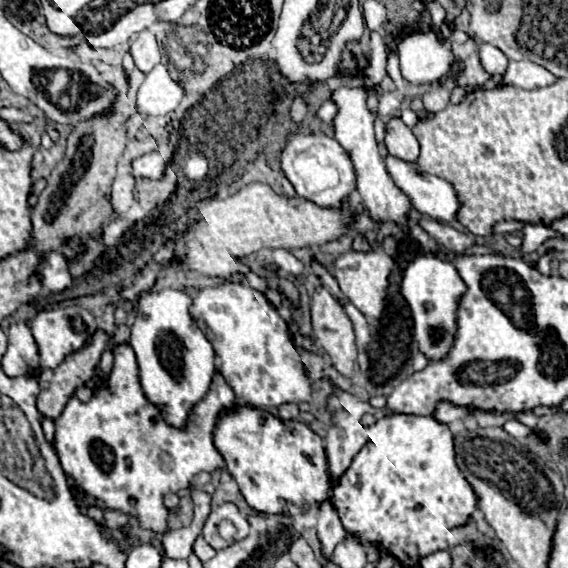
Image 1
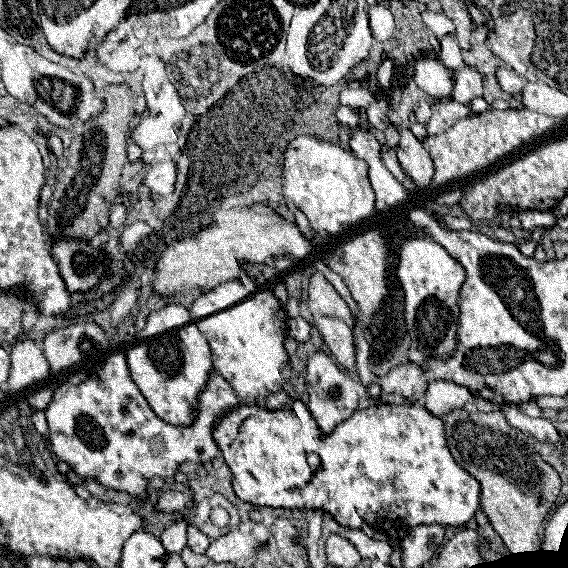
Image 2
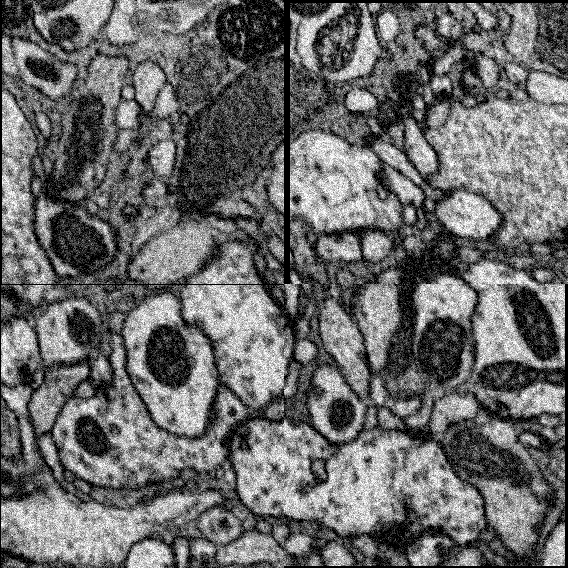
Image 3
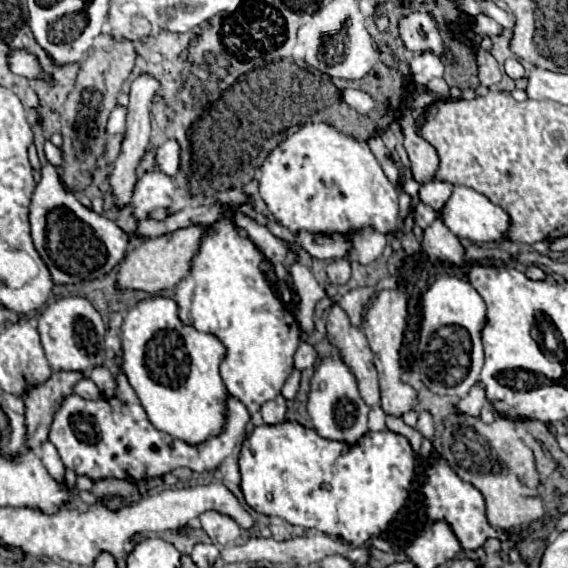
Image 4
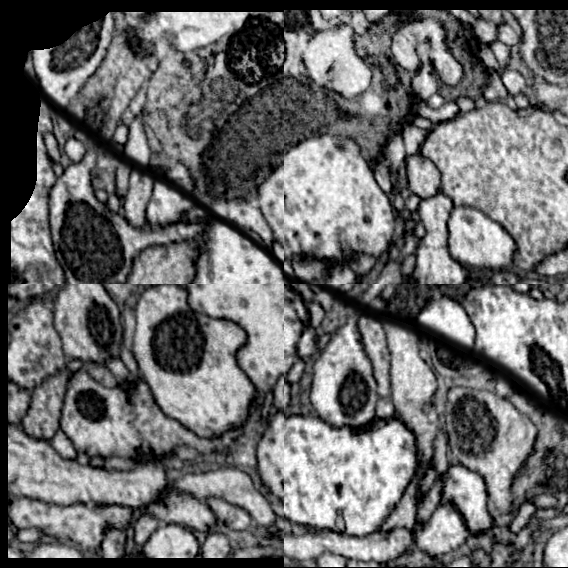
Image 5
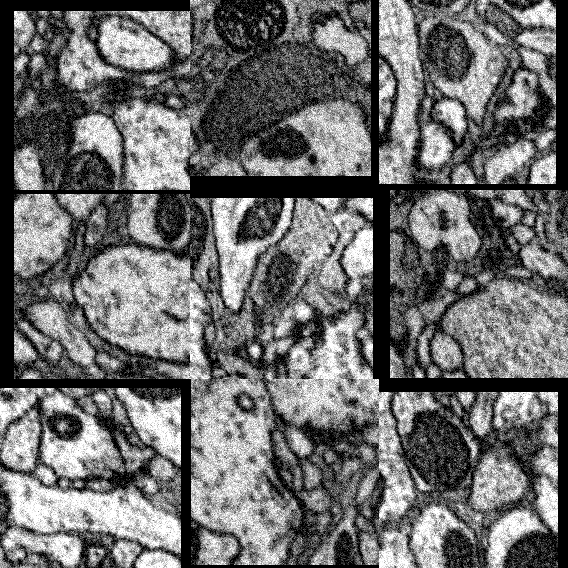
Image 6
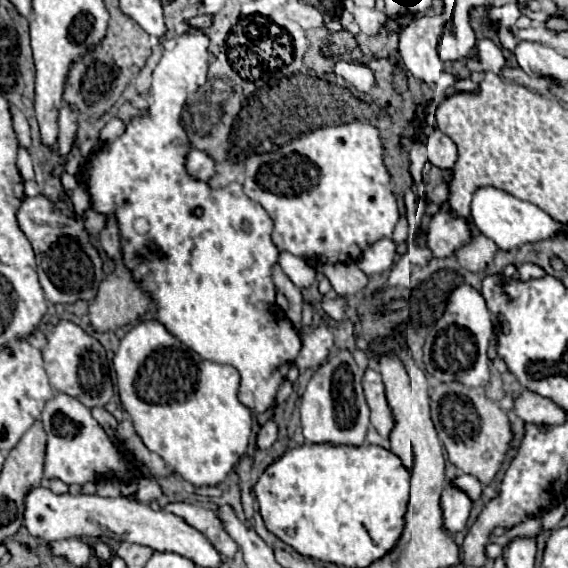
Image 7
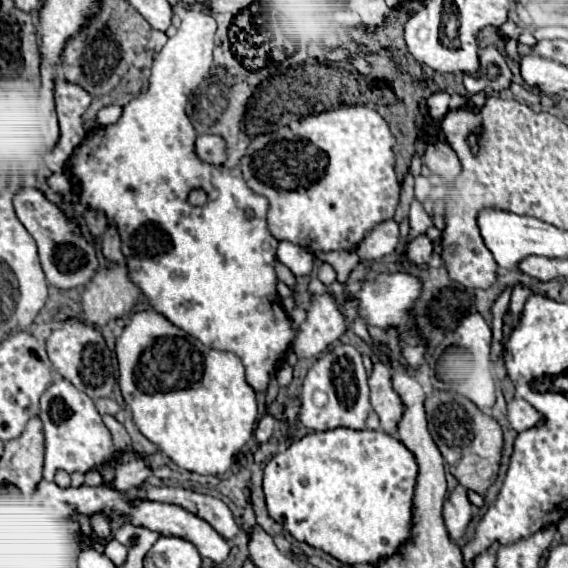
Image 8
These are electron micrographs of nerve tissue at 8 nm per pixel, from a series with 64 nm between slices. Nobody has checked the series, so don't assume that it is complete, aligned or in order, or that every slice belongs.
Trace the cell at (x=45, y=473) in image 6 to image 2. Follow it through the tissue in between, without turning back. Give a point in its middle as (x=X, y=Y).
(x=40, y=421)

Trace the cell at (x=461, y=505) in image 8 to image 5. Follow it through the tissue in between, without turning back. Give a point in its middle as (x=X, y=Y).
(x=446, y=532)

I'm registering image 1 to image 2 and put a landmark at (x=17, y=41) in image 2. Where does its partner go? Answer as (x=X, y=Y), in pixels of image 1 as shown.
(x=14, y=32)

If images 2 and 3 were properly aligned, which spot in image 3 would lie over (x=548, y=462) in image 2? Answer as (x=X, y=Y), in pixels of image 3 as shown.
(x=552, y=475)

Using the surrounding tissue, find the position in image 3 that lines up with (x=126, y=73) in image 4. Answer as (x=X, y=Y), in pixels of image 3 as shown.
(x=128, y=72)

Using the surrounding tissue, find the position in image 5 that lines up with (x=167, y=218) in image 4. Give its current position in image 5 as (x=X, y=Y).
(x=185, y=218)

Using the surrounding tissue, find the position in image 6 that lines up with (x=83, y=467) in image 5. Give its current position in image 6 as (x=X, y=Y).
(x=63, y=491)

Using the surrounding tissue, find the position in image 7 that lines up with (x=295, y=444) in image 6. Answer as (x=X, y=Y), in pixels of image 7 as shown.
(x=293, y=271)

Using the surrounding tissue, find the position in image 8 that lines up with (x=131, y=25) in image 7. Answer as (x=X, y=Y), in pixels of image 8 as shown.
(x=132, y=12)

